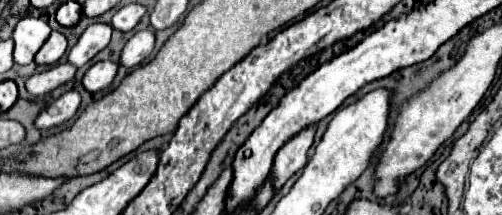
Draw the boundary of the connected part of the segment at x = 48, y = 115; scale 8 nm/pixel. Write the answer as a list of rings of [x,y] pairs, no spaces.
[[[76,90],[64,92],[58,100],[46,104],[46,108],[36,116],[34,124],[40,130],[48,130],[48,128],[60,126],[60,124],[64,124],[66,120],[70,120],[76,114],[78,106],[80,106],[80,94]]]

